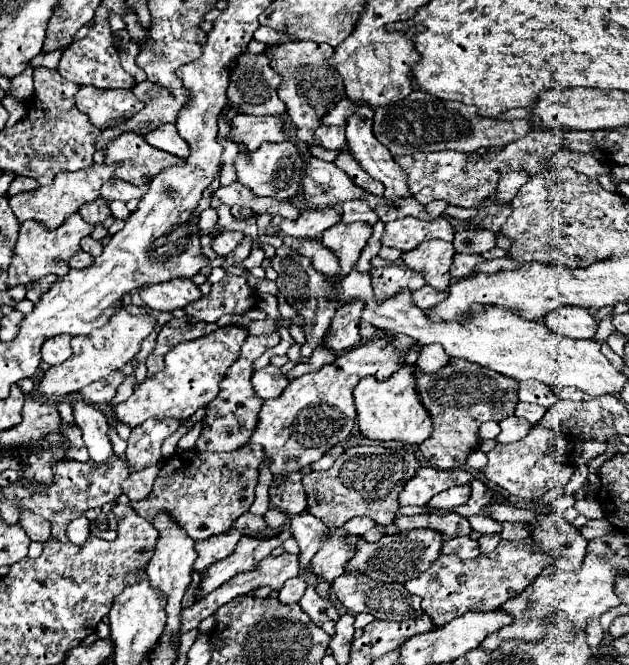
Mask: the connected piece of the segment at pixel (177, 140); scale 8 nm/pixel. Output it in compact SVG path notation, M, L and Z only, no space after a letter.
M172 123L156 127L154 131L146 133L144 139L146 139L148 145L152 145L152 147L156 147L160 151L166 151L166 153L170 153L174 157L180 157L180 159L186 157L186 153L190 151L186 141L182 141L182 137L178 135L178 131L176 131L176 127Z

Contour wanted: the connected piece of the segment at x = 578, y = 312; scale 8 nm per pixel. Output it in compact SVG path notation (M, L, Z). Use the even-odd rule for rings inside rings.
M562 305L562 307L554 309L552 313L548 313L546 319L548 319L546 325L552 331L556 331L564 337L572 337L572 339L584 339L584 327L586 327L586 331L592 331L592 337L594 337L596 327L598 327L594 317L578 305Z

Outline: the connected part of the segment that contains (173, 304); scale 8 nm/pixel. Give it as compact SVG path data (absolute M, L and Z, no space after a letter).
M174 279L158 285L142 287L142 299L150 309L156 311L174 311L184 309L188 303L202 297L200 289L190 279Z

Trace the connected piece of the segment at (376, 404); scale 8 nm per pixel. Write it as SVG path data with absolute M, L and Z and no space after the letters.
M404 365L386 381L374 381L368 377L356 385L354 405L358 413L358 431L362 437L372 441L402 441L408 445L420 445L432 435L430 417L426 417L426 409L422 409L414 389L412 369L414 365Z

